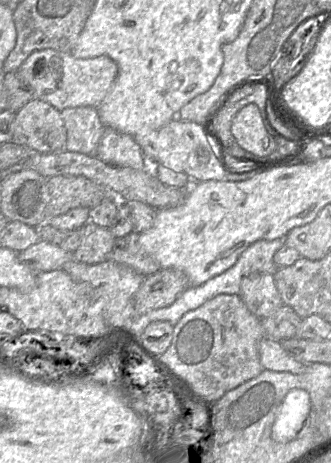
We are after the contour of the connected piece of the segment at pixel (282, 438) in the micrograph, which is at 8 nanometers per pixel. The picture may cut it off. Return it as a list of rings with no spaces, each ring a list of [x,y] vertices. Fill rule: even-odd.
[[[303,389],[289,391],[277,410],[272,424],[272,437],[277,443],[287,443],[299,433],[311,411],[308,393]]]

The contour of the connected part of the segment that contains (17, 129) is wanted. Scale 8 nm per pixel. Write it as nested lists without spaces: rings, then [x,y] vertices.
[[[32,99],[15,113],[11,142],[38,153],[66,150],[67,131],[61,112],[39,99]]]

